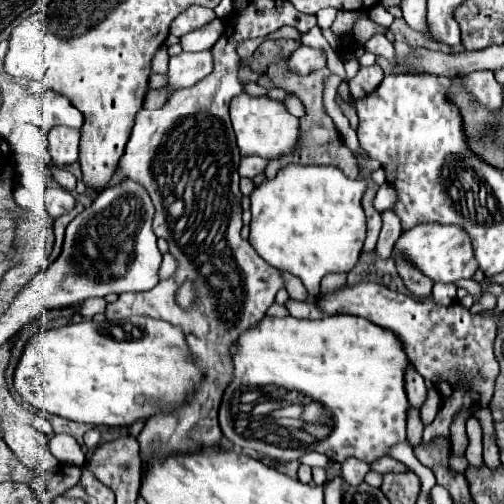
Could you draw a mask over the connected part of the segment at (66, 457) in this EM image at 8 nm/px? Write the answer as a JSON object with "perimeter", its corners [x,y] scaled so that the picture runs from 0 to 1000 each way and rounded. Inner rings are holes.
{"perimeter":[[[109,861],[97,873],[101,897],[105,905],[121,917],[121,921],[141,925],[165,925],[169,921],[169,901],[161,893],[161,885],[153,881],[153,873],[137,861]]]}

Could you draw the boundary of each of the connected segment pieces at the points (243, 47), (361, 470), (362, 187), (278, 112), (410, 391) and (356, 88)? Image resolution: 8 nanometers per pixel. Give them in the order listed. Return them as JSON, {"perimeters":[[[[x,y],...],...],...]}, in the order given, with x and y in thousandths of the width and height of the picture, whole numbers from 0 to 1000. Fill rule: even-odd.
{"perimeters":[[[[498,75],[498,79],[482,79],[482,83],[474,87],[474,95],[470,95],[474,111],[478,111],[482,119],[494,119],[494,115],[506,107],[506,99],[514,95],[514,87],[518,87],[522,79],[526,79],[526,75]]],[[[688,909],[688,913],[677,921],[677,940],[681,940],[685,956],[688,956],[688,960],[696,960],[696,964],[716,960],[728,937],[732,937],[732,921],[728,921],[728,917],[720,917],[720,913]]],[[[573,325],[558,333],[546,353],[526,353],[498,381],[498,464],[494,480],[510,504],[550,536],[569,536],[597,552],[617,587],[633,583],[633,560],[657,540],[692,540],[716,504],[724,480],[724,425],[716,413],[720,381],[728,377],[728,357],[692,357],[657,329],[597,329]]],[[[478,183],[458,198],[458,242],[470,270],[470,290],[478,310],[518,310],[518,313],[546,313],[569,302],[581,302],[585,278],[593,266],[593,238],[577,230],[562,202],[538,198],[526,190],[494,190]]],[[[812,726],[804,738],[804,778],[808,778],[812,802],[823,810],[835,810],[847,786],[847,770],[843,770],[839,746],[831,746],[831,738],[819,726]]],[[[752,127],[740,131],[712,131],[712,143],[704,155],[692,159],[696,190],[720,194],[728,183],[744,179],[752,171],[752,159],[760,159],[760,139]]]]}

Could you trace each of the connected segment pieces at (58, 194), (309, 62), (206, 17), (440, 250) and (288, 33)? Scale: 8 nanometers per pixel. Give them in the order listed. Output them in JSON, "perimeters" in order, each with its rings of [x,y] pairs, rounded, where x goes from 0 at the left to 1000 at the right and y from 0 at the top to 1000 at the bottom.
{"perimeters":[[[[97,369],[89,377],[89,409],[97,417],[97,425],[105,433],[129,425],[133,417],[145,413],[145,401],[141,401],[141,389],[137,389],[137,401],[133,401],[133,377],[129,373],[117,373],[117,369]]],[[[597,87],[573,115],[573,135],[593,147],[613,147],[625,139],[637,139],[645,131],[645,103],[637,95],[617,95]]],[[[379,12],[371,20],[363,20],[343,44],[339,44],[339,67],[347,71],[363,71],[379,60],[391,60],[399,56],[403,48],[427,40],[427,24],[415,20],[415,16],[403,16],[403,12]]],[[[831,444],[800,460],[780,492],[780,516],[792,512],[831,532],[859,560],[907,560],[915,552],[935,552],[946,536],[946,520],[938,512],[938,492],[927,460],[911,448],[887,444]]],[[[562,52],[562,56],[554,56],[550,63],[542,63],[542,67],[530,71],[530,75],[581,75],[581,79],[597,83],[597,63],[585,60],[585,56],[577,56],[577,52]]]]}

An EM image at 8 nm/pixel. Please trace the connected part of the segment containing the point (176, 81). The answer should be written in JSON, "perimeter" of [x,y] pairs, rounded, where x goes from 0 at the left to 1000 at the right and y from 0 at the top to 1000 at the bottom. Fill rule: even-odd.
{"perimeter":[[[403,99],[391,107],[379,103],[359,103],[355,111],[335,119],[335,171],[343,179],[355,175],[375,175],[415,151],[423,139],[423,111],[419,99]]]}

